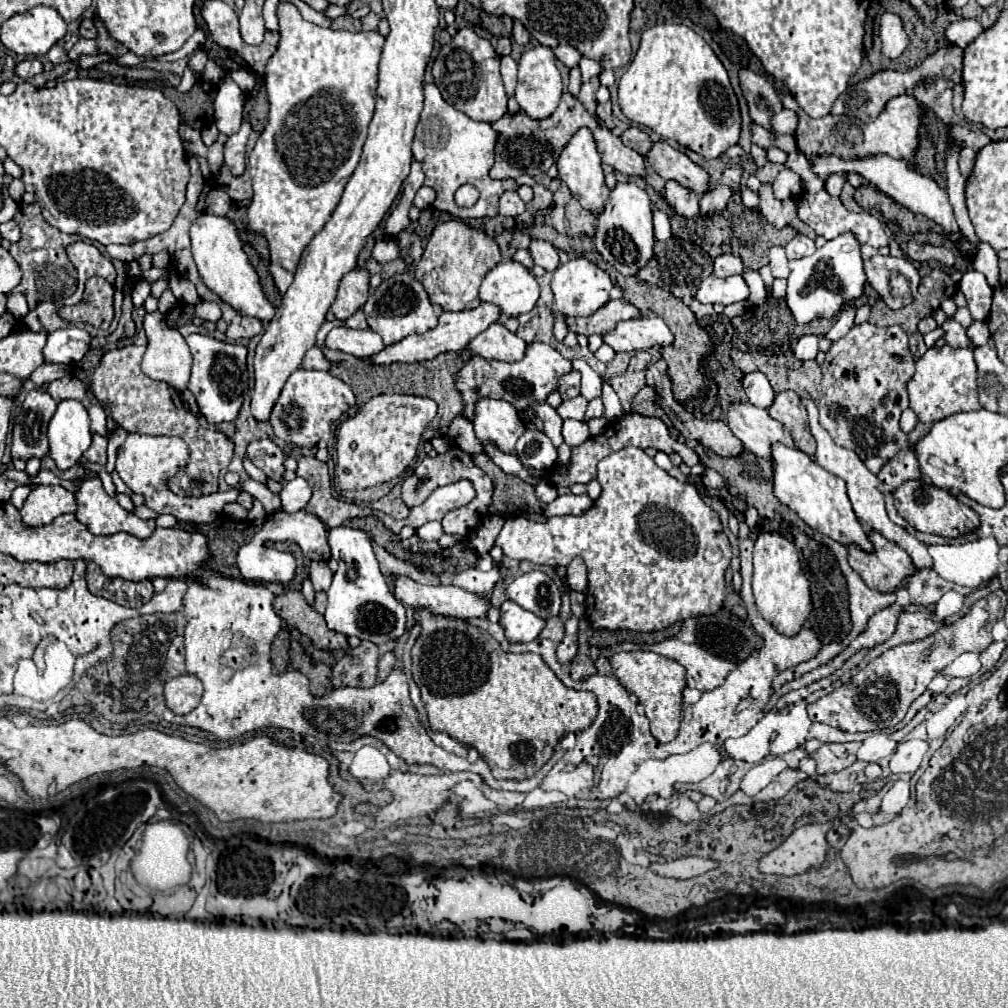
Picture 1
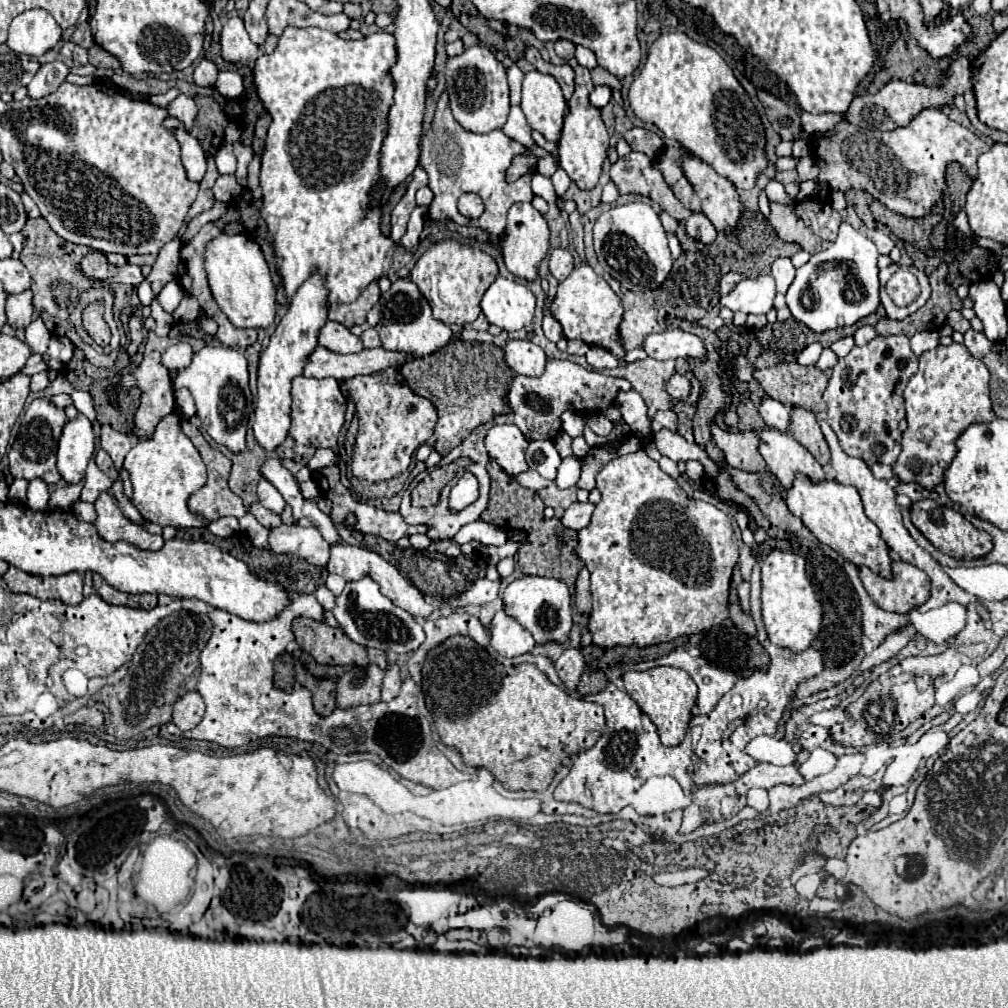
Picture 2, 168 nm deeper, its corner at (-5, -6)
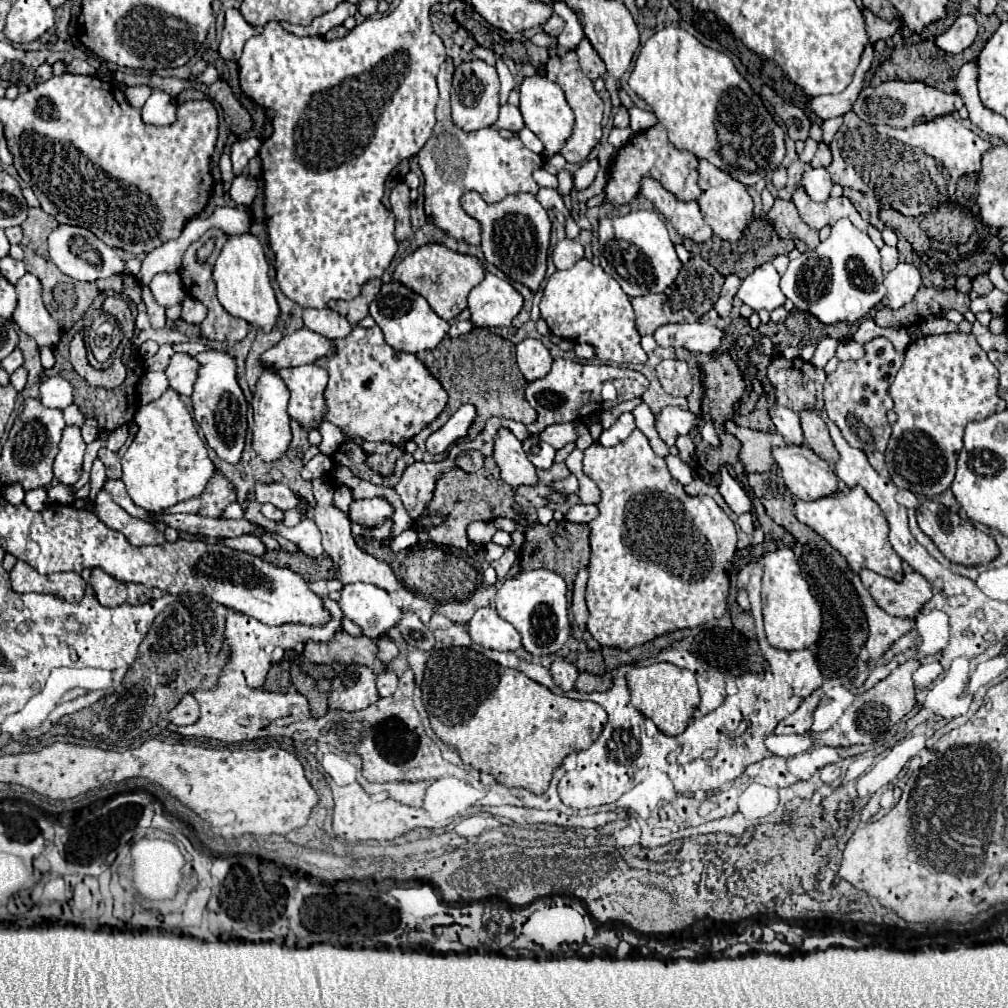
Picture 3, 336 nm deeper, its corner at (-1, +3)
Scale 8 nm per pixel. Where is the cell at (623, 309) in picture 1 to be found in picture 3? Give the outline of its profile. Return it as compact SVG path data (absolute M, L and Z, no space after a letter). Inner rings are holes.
M692 257L682 267L678 281L674 281L674 285L670 285L670 289L666 289L664 295L652 293L650 297L632 299L638 333L652 335L658 327L668 325L668 323L690 323L690 321L694 321L694 313L696 313L696 319L702 317L704 313L708 313L714 307L722 285L724 285L724 277L708 261L704 261L702 257Z

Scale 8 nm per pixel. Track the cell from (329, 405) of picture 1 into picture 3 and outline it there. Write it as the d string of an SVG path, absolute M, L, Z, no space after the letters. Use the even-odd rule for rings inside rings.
M300 365L294 369L280 369L278 375L290 391L288 415L304 427L316 429L318 421L322 421L326 413L326 371L318 365Z

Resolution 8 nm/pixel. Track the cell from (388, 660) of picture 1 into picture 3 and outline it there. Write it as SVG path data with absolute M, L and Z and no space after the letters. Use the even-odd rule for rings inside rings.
M386 669L386 673L378 675L378 691L380 691L380 697L390 697L398 687L398 677L392 669Z

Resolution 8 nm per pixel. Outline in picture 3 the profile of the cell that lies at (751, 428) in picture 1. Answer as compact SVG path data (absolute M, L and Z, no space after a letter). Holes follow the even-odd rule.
M804 445L776 447L774 459L778 461L786 487L800 501L816 501L840 491L834 469Z

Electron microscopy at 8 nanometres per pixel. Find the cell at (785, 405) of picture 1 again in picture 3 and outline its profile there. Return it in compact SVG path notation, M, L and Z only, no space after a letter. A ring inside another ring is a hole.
M802 411L800 413L800 425L804 431L806 445L824 461L836 465L840 459L838 451L834 449L834 443L828 435L828 425L822 421L822 417L816 411Z

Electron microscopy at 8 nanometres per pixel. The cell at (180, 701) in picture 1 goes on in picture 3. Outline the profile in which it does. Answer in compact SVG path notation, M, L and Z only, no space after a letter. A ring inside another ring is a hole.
M184 695L182 701L168 713L168 719L174 725L192 725L198 721L198 717L200 717L200 709L192 695Z

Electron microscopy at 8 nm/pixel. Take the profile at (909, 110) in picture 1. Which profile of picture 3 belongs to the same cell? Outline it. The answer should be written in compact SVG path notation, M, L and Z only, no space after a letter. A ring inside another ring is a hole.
M848 111L830 149L834 161L828 171L834 183L868 193L902 215L922 215L950 201L960 177L982 171L982 155L992 149L992 143L978 137L952 115L910 129L894 129L868 125L854 111Z

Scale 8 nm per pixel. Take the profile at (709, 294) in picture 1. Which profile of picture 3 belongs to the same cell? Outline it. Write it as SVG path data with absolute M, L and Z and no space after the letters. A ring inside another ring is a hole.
M764 263L742 281L738 297L756 311L760 311L760 309L774 311L774 309L782 307L786 301L778 283L780 283L780 275L774 269L774 265Z

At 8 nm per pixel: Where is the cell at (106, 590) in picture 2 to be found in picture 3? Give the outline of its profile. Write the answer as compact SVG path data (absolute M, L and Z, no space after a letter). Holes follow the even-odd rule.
M92 569L90 585L94 589L96 599L104 607L118 607L118 605L127 603L127 584L114 579L112 575L108 575L102 569Z

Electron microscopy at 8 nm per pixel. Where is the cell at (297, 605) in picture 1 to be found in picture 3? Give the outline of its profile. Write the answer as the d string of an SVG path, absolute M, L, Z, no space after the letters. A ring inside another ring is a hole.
M338 633L330 643L308 641L304 655L312 663L332 665L332 663L358 663L370 667L376 675L386 671L386 665L376 655L376 643L368 637L354 637L348 633Z

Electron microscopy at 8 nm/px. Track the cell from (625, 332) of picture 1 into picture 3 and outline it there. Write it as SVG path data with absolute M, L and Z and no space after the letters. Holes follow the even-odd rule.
M708 323L664 325L654 333L654 339L660 347L684 347L692 353L714 353L724 339L724 331Z

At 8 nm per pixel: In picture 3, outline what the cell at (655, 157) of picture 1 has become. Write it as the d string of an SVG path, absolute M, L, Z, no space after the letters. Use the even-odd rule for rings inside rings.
M700 161L700 179L698 179L698 185L702 189L702 195L698 199L700 203L700 209L702 209L702 217L704 221L712 227L714 235L726 239L726 241L738 241L742 237L742 231L746 229L748 221L754 217L754 201L752 197L748 195L746 187L732 179L728 173L720 171L718 167L714 167L712 163L708 161Z

